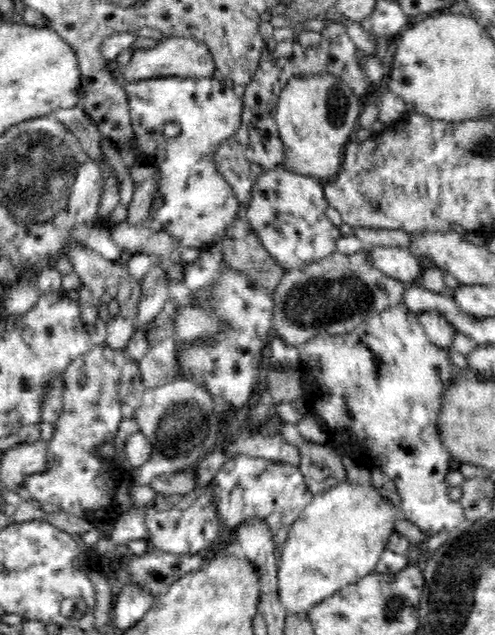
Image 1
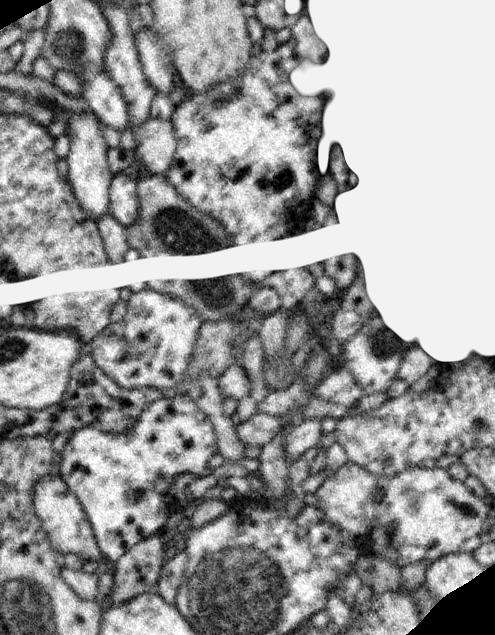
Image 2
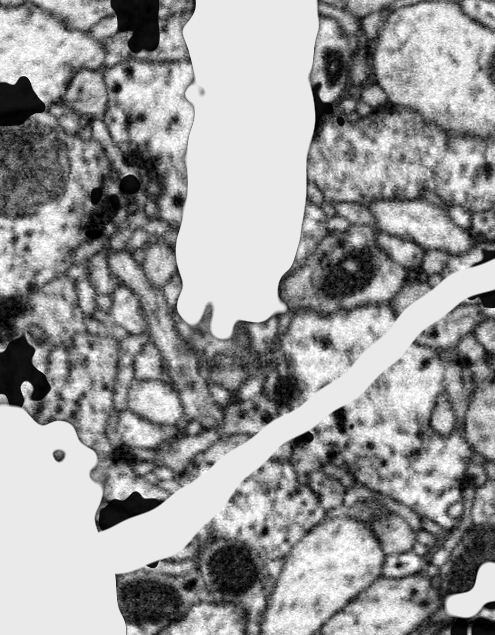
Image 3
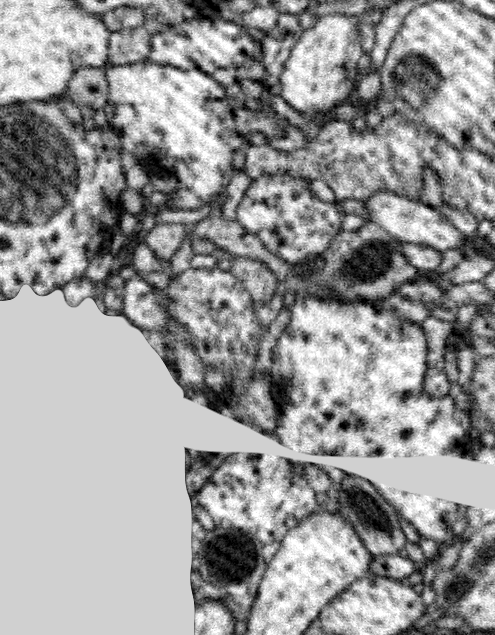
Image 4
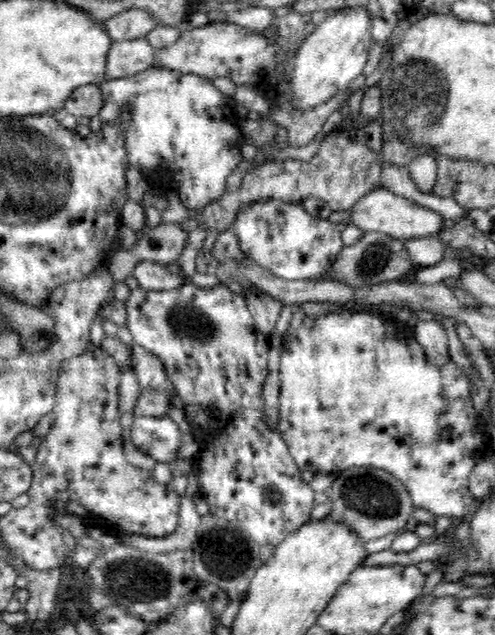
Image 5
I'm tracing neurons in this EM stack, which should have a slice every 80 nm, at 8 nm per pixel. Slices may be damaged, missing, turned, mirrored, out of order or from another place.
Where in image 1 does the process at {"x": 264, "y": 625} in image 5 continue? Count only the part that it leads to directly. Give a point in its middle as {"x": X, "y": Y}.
{"x": 341, "y": 535}

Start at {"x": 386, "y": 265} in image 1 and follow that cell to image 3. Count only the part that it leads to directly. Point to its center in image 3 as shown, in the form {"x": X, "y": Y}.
{"x": 406, "y": 253}

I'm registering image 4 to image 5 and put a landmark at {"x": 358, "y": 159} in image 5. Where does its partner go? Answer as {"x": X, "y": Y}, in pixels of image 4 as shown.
{"x": 358, "y": 148}

